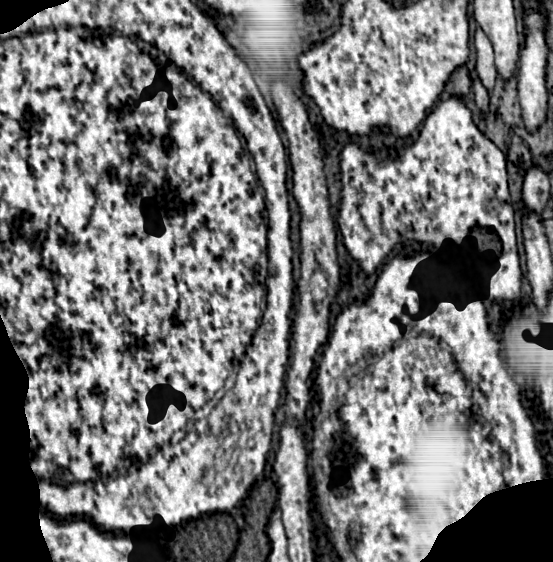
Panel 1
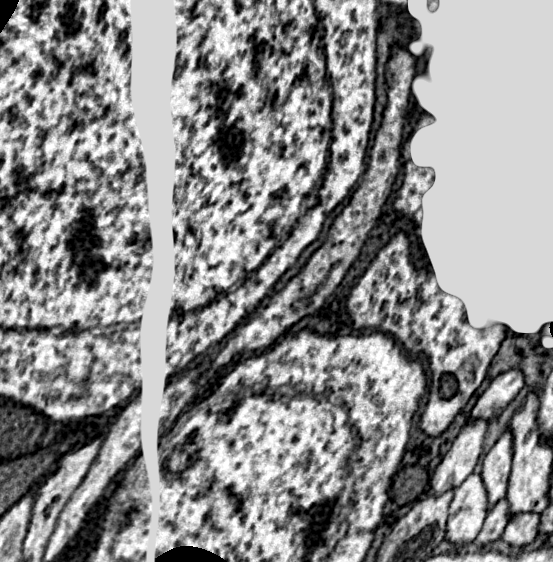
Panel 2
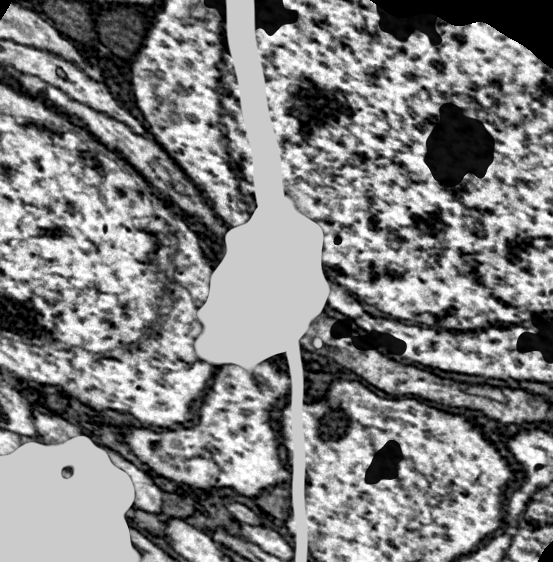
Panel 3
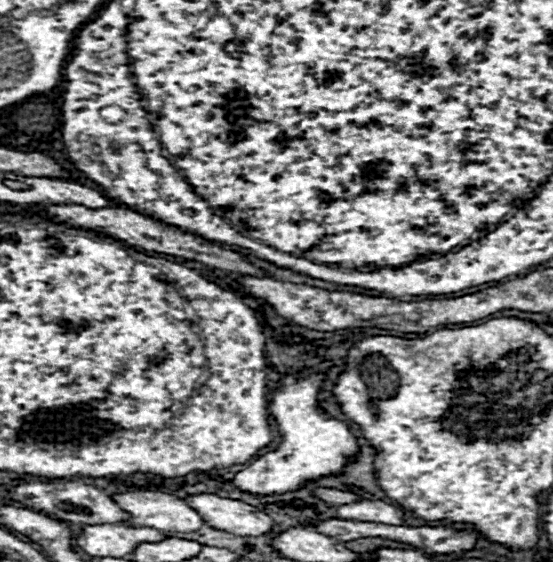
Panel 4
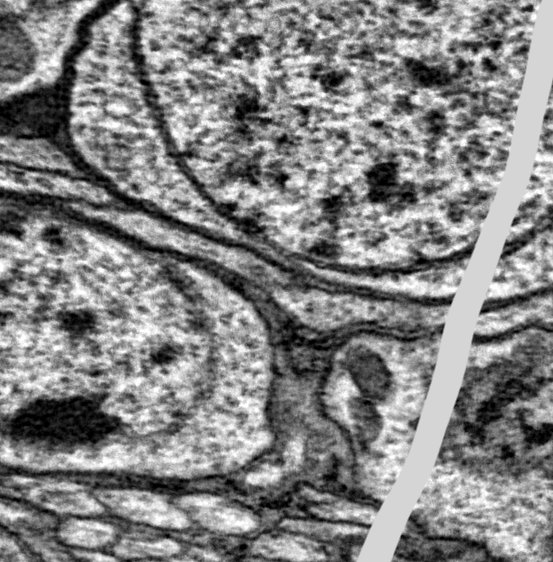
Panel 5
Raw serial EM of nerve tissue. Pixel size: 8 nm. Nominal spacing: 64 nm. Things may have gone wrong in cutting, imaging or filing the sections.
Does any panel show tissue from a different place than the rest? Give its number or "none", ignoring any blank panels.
none

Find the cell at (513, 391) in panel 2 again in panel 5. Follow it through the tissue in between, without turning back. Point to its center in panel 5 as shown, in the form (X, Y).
(219, 515)

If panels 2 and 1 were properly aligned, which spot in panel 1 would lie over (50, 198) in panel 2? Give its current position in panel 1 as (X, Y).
(87, 338)

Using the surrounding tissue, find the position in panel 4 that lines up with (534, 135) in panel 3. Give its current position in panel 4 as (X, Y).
(437, 41)

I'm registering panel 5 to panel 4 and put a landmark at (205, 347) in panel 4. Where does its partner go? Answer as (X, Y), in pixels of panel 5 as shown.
(209, 347)

